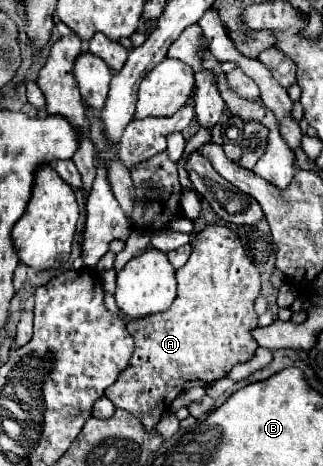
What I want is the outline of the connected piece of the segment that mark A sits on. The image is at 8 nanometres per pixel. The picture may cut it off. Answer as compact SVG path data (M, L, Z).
M208 226L200 234L196 234L190 246L192 254L188 262L180 270L176 270L178 294L172 306L166 312L126 324L126 330L136 342L136 350L130 358L130 366L110 388L106 388L104 394L116 408L134 414L146 430L152 430L160 422L160 418L168 412L168 406L180 392L194 386L208 386L210 382L224 378L230 368L240 362L248 362L258 348L250 332L256 328L258 322L254 300L260 294L260 272L248 260L242 242L232 230L224 226Z

